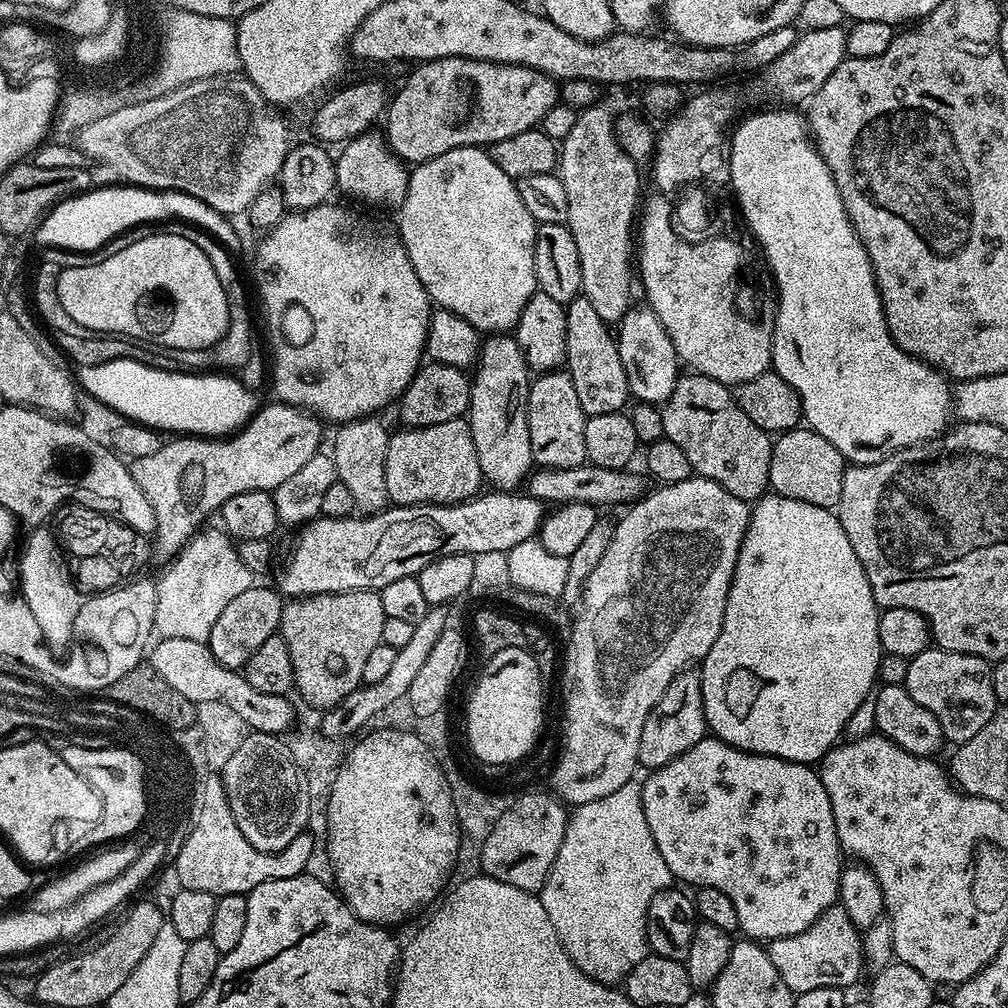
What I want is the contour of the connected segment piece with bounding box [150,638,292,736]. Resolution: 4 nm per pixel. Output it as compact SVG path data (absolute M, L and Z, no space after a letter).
M160 638L151 645L150 663L154 670L182 698L190 698L197 705L221 703L230 706L244 723L244 728L254 732L265 732L271 736L284 734L292 724L292 704L288 696L262 694L246 682L239 671L222 666L218 658L208 649L207 643L194 638Z

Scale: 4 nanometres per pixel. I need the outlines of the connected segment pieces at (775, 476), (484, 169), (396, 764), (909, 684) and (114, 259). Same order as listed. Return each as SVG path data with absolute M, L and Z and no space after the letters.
M797 426L790 432L781 432L775 437L770 458L771 491L777 496L794 498L798 502L810 502L810 506L835 509L842 498L842 478L846 461L844 455L822 434L807 426Z
M483 147L459 148L450 150L446 154L438 154L438 158L428 160L424 164L415 165L411 169L406 198L398 210L398 216L400 216L400 225L398 225L400 241L406 246L406 254L410 254L414 274L418 274L429 300L436 308L445 308L458 314L458 318L466 318L466 322L470 322L470 326L474 326L481 334L504 334L515 329L526 302L530 302L530 298L538 290L536 271L534 270L537 222L530 214L530 210L526 210L526 205L522 203L522 194L518 194L516 180L510 174L506 174L506 170L502 170L502 166L498 166L498 162L494 162L491 151L485 150Z
M377 727L376 732L369 736L361 735L355 741L356 745L348 752L348 757L339 761L335 769L336 777L330 780L328 795L328 860L332 863L332 876L335 887L338 889L348 909L367 924L371 920L400 920L400 916L408 916L413 907L420 907L436 888L440 888L440 880L444 880L444 872L448 872L448 864L452 864L452 856L456 856L456 824L452 824L452 804L448 804L448 788L444 788L446 778L440 763L434 758L434 754L422 742L420 736L409 732L407 727Z
M935 646L909 659L903 686L910 698L918 702L918 706L926 706L926 710L938 718L944 739L952 746L962 745L974 738L974 734L986 726L998 707L994 698L994 686L990 686L989 661Z
M160 230L153 231L152 236L143 238L140 242L135 242L126 250L111 255L110 258L106 258L106 262L95 263L94 266L74 266L73 268L63 269L58 278L58 298L66 309L66 314L70 314L70 318L74 318L74 322L78 322L78 326L86 326L89 333L115 334L133 340L145 340L148 344L155 344L157 348L173 348L174 350L209 348L214 346L226 334L230 322L226 291L222 290L222 285L218 282L218 277L214 274L210 260L203 253L201 245L195 239L182 238L178 234L164 234Z

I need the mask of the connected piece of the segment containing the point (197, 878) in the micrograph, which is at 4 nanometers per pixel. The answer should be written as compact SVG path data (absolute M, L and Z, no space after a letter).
M211 798L205 802L199 819L200 824L197 824L187 848L174 856L180 888L206 890L217 898L226 894L247 894L254 890L254 886L262 886L262 882L305 875L307 868L304 867L312 860L312 836L308 830L300 832L298 838L280 852L263 852L250 846L242 830L238 830L238 822L234 822L234 814L223 798Z

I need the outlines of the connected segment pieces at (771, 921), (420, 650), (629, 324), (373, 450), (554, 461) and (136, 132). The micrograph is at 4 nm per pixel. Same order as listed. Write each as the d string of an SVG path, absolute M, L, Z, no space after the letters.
M705 738L662 767L651 769L646 776L648 777L640 784L642 810L646 814L646 826L650 826L650 834L654 834L654 846L658 846L658 854L662 854L666 866L670 866L677 881L685 880L686 883L692 884L691 886L722 890L722 894L726 894L726 898L734 902L734 911L738 914L738 929L747 939L767 942L802 934L802 930L810 927L826 909L837 903L840 895L842 853L834 826L834 810L830 810L826 786L822 786L820 773L815 767L783 760L777 756L743 752L741 748L735 748L721 740Z
M429 607L427 614L412 625L412 633L410 639L406 641L406 646L396 649L394 663L390 665L390 671L381 680L354 689L350 694L346 694L346 698L342 698L342 702L338 702L323 713L324 721L321 722L320 728L330 739L340 740L343 736L352 735L355 737L362 730L359 728L364 727L368 722L370 724L383 709L392 708L399 700L401 703L407 697L410 682L414 682L418 670L426 663L430 650L434 650L434 646L438 643L438 638L442 638L446 627L444 612L443 607Z
M629 308L628 313L620 320L615 338L618 354L622 358L622 370L626 370L629 393L641 404L663 405L678 379L678 357L674 350L674 342L670 342L666 330L658 322L651 308Z
M361 418L339 425L335 429L336 441L330 449L337 481L350 490L357 509L364 514L375 514L390 504L386 490L386 450L390 432L376 419L380 418Z
M567 371L541 372L528 386L528 425L533 465L541 468L577 468L588 459L586 454L586 417L578 402L578 393Z
M235 74L235 75L226 75L226 76L216 76L216 77L208 77L202 78L200 81L190 82L189 85L184 85L180 89L175 89L170 93L166 93L164 96L154 97L152 99L137 99L135 102L127 102L120 109L115 110L114 114L109 114L106 118L97 119L97 121L90 124L90 126L82 127L79 132L76 133L74 143L76 147L82 150L82 154L86 154L88 156L89 161L95 162L97 160L100 164L105 164L108 168L113 168L114 171L117 172L118 175L121 176L121 181L127 182L132 186L139 186L141 188L147 188L149 190L167 190L169 192L185 192L186 194L190 194L194 198L198 198L202 202L206 202L206 206L210 206L215 212L219 212L221 216L225 218L236 218L236 215L247 213L248 208L254 202L254 198L258 198L258 194L262 194L264 189L269 187L279 177L280 171L282 170L282 164L286 162L286 156L288 154L288 150L290 147L290 141L288 141L288 124L283 120L282 117L279 116L277 109L273 107L273 105L268 103L268 99L258 90L258 86L254 86L254 82L250 82L243 75Z

